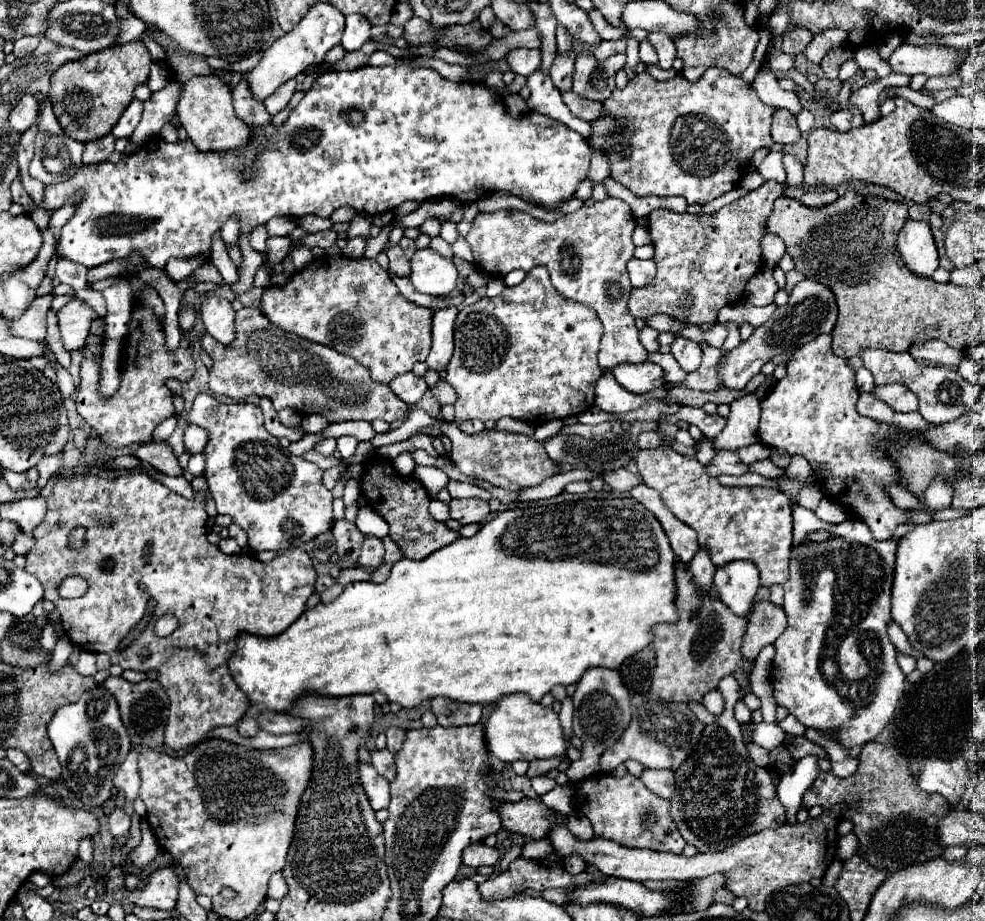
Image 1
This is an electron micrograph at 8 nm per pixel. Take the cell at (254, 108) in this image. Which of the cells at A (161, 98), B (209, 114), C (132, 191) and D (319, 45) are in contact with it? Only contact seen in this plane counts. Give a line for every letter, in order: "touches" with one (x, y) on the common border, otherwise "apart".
A: apart
B: touches (234, 110)
C: touches (260, 126)
D: touches (251, 90)

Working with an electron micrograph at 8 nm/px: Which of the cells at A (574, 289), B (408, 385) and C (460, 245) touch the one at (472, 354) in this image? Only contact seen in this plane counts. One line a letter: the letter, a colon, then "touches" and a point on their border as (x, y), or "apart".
A: touches (578, 302)
B: apart
C: apart

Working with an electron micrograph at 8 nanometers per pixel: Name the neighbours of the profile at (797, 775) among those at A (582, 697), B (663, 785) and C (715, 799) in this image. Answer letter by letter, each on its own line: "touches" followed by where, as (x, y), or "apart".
A: apart
B: apart
C: touches (781, 803)

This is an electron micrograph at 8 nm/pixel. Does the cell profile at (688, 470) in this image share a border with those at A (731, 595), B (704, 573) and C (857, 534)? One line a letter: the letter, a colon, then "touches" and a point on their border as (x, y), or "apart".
A: touches (745, 560)
B: touches (708, 554)
C: touches (791, 545)

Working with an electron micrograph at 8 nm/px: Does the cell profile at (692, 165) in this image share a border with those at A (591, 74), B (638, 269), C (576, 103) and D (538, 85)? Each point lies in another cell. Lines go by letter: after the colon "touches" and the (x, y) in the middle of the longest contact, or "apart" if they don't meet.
A: touches (609, 95)
B: apart
C: touches (601, 115)
D: touches (590, 130)

